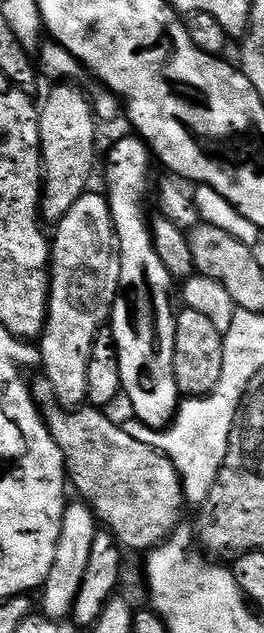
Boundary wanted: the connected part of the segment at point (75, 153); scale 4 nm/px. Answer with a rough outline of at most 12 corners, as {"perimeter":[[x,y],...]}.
{"perimeter":[[76,84],[39,107],[42,197],[61,222],[89,189],[98,121]]}

